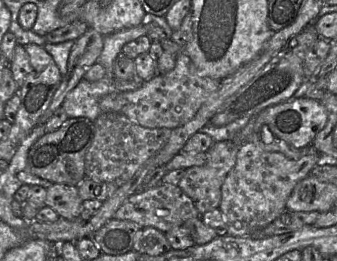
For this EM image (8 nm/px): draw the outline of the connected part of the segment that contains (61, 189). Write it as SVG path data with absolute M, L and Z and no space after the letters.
M53 183L46 190L45 206L52 208L60 218L79 219L83 200L77 186Z

